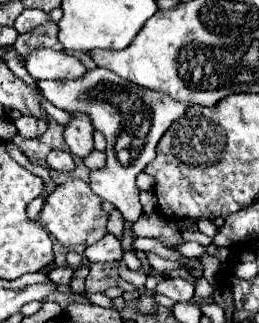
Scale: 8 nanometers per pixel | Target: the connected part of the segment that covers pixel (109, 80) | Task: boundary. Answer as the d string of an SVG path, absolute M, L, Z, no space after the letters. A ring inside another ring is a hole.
M106 68L88 70L76 80L40 80L38 88L54 106L62 110L86 112L94 128L106 136L108 162L106 168L90 172L90 188L104 200L112 202L120 210L124 220L132 224L138 222L138 218L142 216L142 206L138 202L140 190L136 186L136 176L148 166L148 162L156 158L156 144L160 142L160 136L164 136L164 132L176 118L184 116L186 104L176 102L166 94L130 84L114 72L108 72ZM120 152L126 152L124 162L120 162L118 158Z

